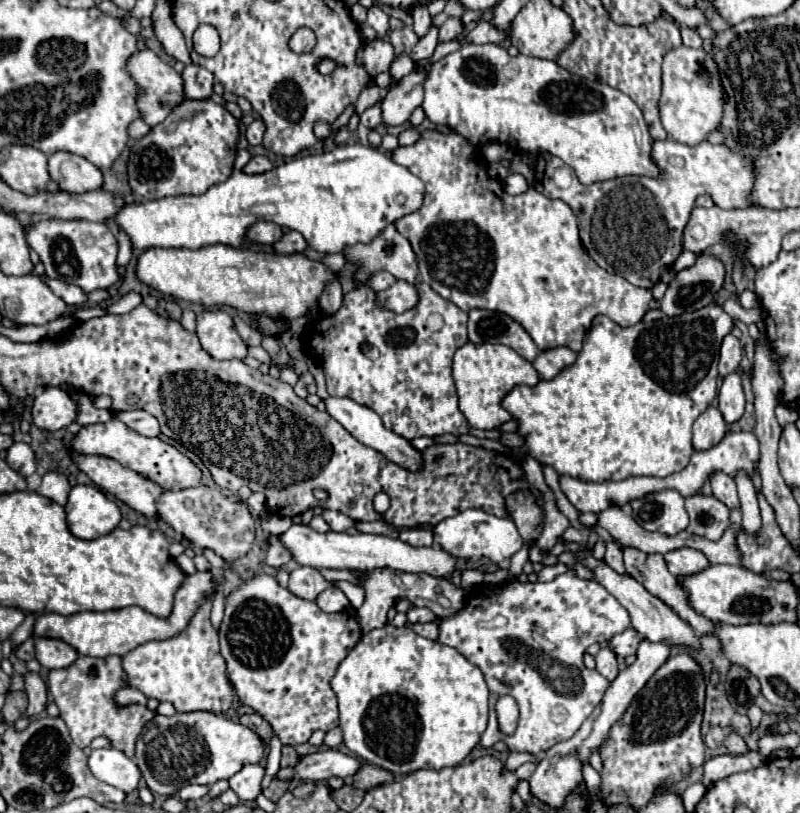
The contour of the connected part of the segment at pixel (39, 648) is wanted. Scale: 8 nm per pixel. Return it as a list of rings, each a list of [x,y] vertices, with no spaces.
[[[35,639],[35,655],[45,669],[65,669],[79,657],[71,645],[59,639]]]

